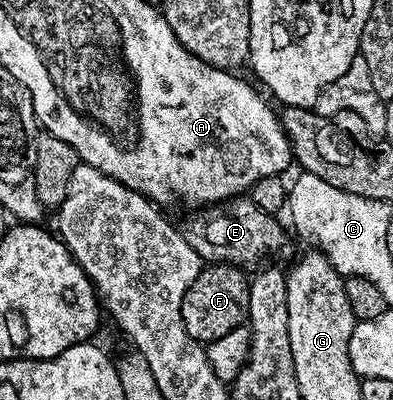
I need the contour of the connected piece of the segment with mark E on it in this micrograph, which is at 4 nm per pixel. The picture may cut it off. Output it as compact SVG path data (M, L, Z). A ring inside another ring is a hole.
M249 196L235 197L213 206L209 212L195 213L198 214L184 225L184 232L188 243L202 256L203 262L257 266L267 260L266 253L278 253L286 245L286 233L278 222L279 218L257 209Z

